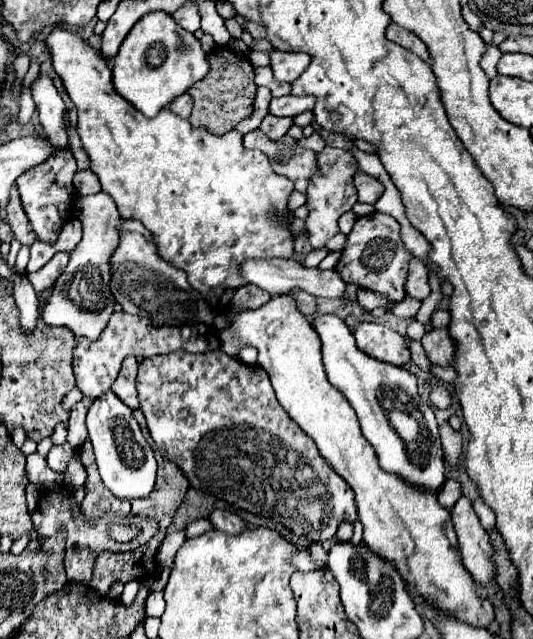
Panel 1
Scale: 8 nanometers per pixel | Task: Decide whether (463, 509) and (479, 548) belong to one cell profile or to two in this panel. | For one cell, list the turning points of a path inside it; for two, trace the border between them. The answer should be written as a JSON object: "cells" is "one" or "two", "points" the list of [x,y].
{"cells":"one","points":[[477,549]]}

